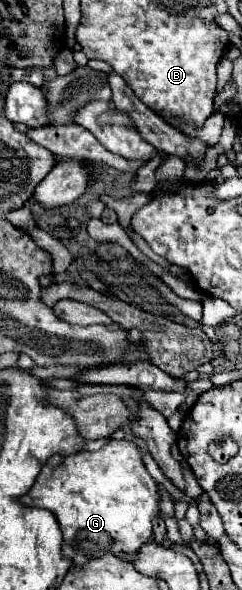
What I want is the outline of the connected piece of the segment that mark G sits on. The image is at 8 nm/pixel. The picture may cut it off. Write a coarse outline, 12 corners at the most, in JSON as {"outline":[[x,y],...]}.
{"outline":[[141,449],[51,457],[23,505],[75,565],[141,549],[159,487]]}

